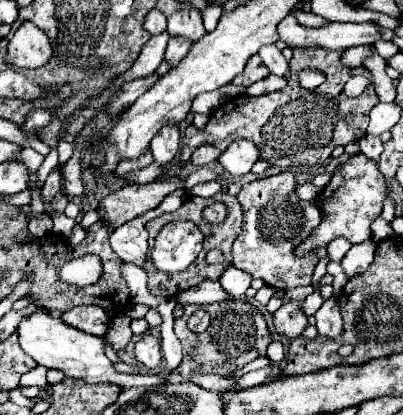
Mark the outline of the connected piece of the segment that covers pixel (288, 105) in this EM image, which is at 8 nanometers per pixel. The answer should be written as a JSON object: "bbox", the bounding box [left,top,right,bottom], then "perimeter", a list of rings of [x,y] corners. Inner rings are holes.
{"bbox":[175,48,379,170],"perimeter":[[[295,48],[291,58],[293,74],[283,90],[257,98],[231,98],[231,104],[219,106],[211,114],[209,124],[203,130],[197,130],[195,126],[185,130],[181,138],[181,152],[175,162],[187,162],[193,150],[201,144],[215,144],[223,152],[233,140],[239,138],[253,140],[261,150],[261,158],[273,166],[279,166],[281,170],[295,166],[317,166],[325,162],[335,146],[345,146],[347,142],[355,142],[365,136],[369,112],[379,102],[373,84],[369,84],[357,98],[345,96],[343,86],[351,78],[351,70],[357,70],[357,74],[365,72],[365,76],[371,78],[371,72],[365,68],[345,68],[345,64],[341,64],[341,52],[325,52],[323,48]],[[303,68],[319,68],[325,72],[327,80],[315,90],[305,90],[299,86],[297,78],[299,70]],[[353,110],[359,110],[359,114],[353,116],[353,122],[347,122],[345,114]]]}

